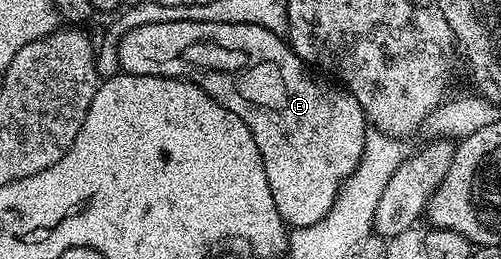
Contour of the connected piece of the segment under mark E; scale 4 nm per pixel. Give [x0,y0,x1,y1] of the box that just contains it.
[117,23,367,229]

